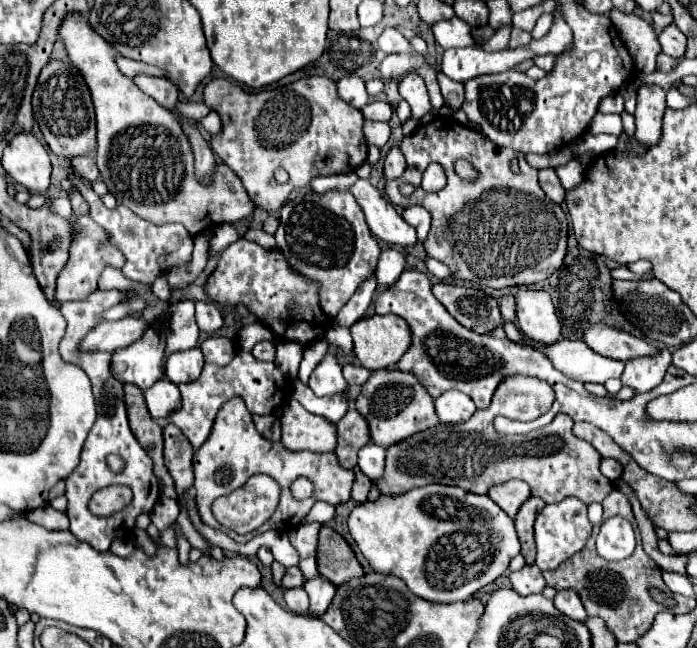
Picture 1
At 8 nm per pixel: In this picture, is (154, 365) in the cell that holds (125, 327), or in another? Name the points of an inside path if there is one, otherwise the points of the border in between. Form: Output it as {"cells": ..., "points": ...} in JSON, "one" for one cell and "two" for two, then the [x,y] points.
{"cells":"two","points":[[113,353],[116,350],[127,348],[134,344],[134,342],[140,341],[140,338],[143,338],[149,326]]}

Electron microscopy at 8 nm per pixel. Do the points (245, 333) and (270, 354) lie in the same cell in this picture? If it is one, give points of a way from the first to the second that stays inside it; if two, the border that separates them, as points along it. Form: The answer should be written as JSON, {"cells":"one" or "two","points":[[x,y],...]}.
{"cells":"two","points":[[251,353],[251,351],[254,349],[254,346],[256,344],[259,344],[260,342],[276,341]]}

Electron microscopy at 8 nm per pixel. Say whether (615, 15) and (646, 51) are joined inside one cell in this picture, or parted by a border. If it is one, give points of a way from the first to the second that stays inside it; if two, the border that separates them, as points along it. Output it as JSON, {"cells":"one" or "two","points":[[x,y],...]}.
{"cells":"one","points":[[633,34]]}

